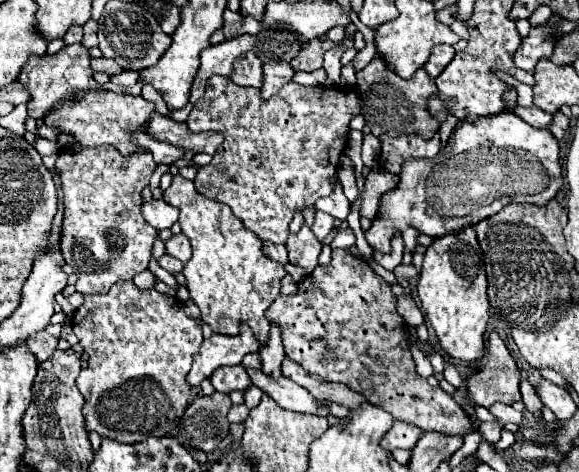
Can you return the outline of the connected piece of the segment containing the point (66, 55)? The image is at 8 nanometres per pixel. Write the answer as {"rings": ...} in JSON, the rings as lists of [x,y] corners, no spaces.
{"rings":[[[71,44],[71,46],[65,46],[61,52],[49,56],[31,56],[19,78],[17,78],[23,88],[29,92],[29,102],[27,102],[27,114],[31,118],[43,118],[59,100],[63,100],[67,94],[75,94],[75,92],[87,92],[87,90],[112,90],[120,94],[131,94],[132,96],[138,96],[141,94],[141,84],[123,88],[108,82],[106,86],[100,86],[93,80],[93,72],[89,68],[89,52],[87,48],[83,48],[81,44]]]}

